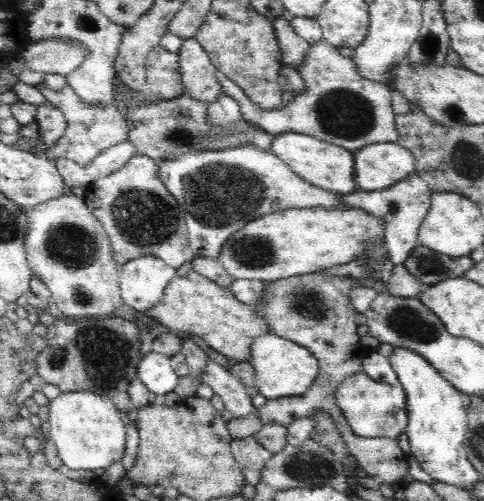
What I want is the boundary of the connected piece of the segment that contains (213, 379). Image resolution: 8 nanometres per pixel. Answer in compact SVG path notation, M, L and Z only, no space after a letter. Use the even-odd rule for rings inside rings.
M208 358L201 382L207 384L218 394L233 417L241 418L257 412L253 406L252 398L247 394L243 383L232 375L225 366Z

